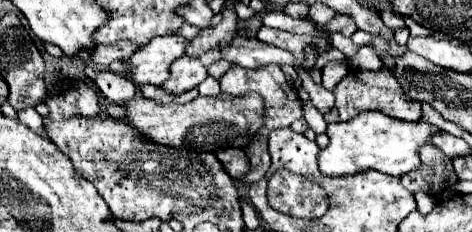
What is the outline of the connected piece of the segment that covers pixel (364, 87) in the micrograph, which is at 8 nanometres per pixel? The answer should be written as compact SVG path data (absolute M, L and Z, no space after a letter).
M350 70L336 86L334 86L334 96L336 96L336 102L334 102L334 108L330 112L324 114L324 120L330 124L330 122L346 122L346 120L352 120L354 116L358 116L360 112L366 112L366 110L376 110L376 112L382 112L390 118L396 118L396 120L404 120L404 122L416 122L416 120L422 120L422 114L420 114L420 102L408 98L398 80L386 72L386 70L380 70L380 72L362 72L362 70Z

